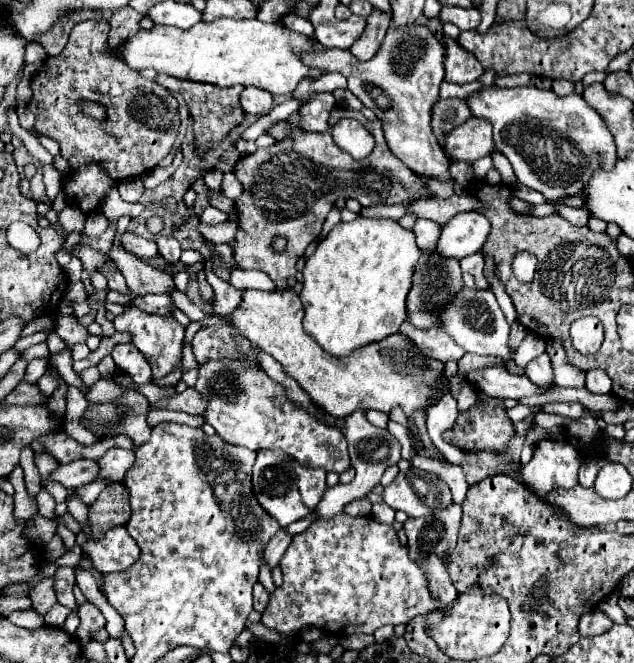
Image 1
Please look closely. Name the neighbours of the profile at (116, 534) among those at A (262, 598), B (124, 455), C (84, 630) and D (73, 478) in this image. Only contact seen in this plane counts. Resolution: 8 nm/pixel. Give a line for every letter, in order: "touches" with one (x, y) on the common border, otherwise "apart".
A: apart
B: apart
C: apart
D: apart

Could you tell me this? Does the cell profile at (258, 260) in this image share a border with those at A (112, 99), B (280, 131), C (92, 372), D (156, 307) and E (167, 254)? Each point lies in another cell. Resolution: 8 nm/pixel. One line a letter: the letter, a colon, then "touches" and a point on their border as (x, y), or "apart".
A: apart
B: touches (288, 135)
C: apart
D: apart
E: apart

